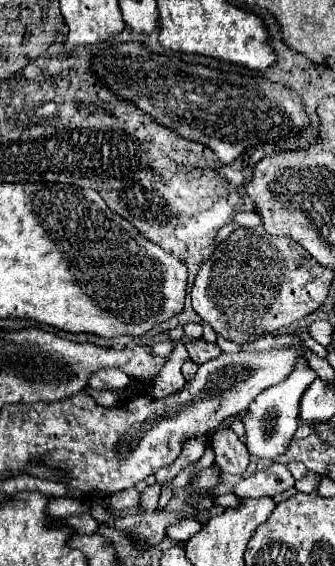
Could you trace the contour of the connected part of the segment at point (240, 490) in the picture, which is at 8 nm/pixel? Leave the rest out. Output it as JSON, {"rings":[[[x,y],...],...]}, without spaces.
{"rings":[[[271,464],[265,470],[259,470],[247,478],[243,478],[235,486],[235,496],[239,498],[259,498],[259,496],[275,496],[295,486],[295,478],[289,472],[287,464]]]}

